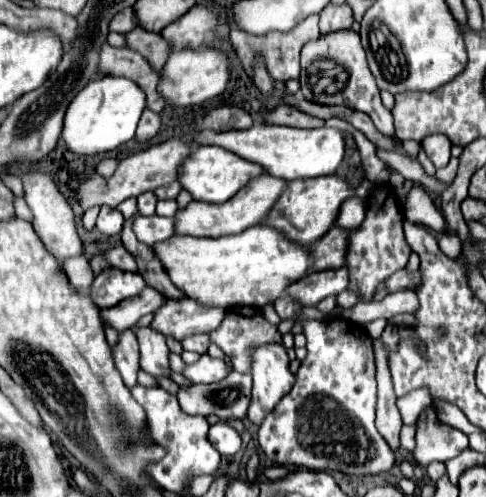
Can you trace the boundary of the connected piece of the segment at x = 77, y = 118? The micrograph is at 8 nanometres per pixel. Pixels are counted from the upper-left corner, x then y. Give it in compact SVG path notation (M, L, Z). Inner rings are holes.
M103 76L91 80L67 108L61 140L73 154L89 156L115 150L135 136L139 116L145 108L145 92L131 80L119 76Z

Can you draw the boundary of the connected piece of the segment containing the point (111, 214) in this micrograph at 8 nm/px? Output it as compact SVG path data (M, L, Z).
M103 206L101 212L99 212L99 218L97 218L97 228L99 228L99 232L103 232L107 236L113 236L113 234L121 232L123 222L125 222L125 218L117 208Z

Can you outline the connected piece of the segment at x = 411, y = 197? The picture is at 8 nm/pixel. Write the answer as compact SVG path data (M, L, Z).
M413 186L407 192L403 210L405 210L405 220L409 220L409 222L419 222L433 232L443 232L443 228L445 228L441 212L437 210L437 206L435 206L433 198L427 194L427 190L423 190L421 186Z

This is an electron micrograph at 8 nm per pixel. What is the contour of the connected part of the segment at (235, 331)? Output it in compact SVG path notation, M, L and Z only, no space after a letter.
M237 306L237 308L229 308L225 312L221 326L211 332L211 342L217 344L229 356L233 370L249 372L251 370L251 350L255 350L255 346L263 346L263 344L271 344L271 342L281 344L281 334L275 324L271 324L263 318L261 310L255 310L251 306Z

